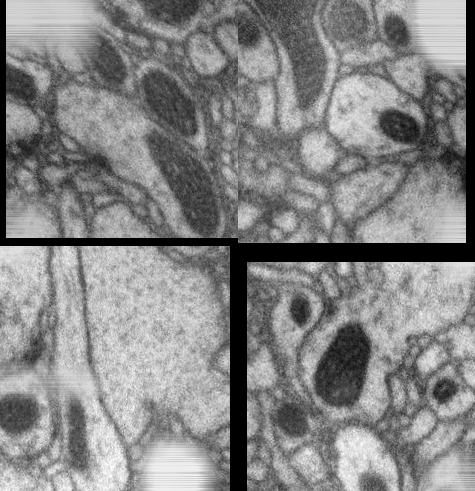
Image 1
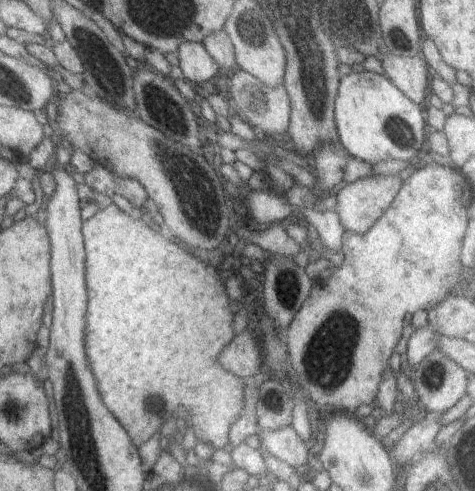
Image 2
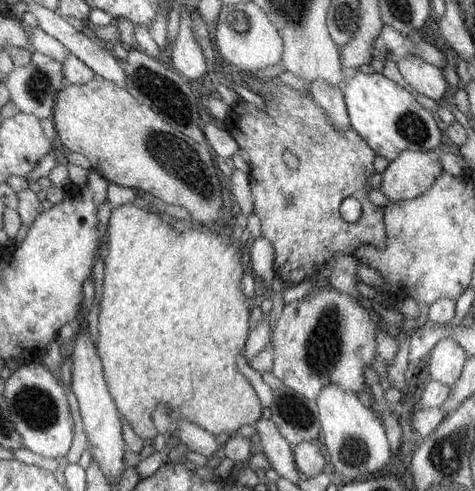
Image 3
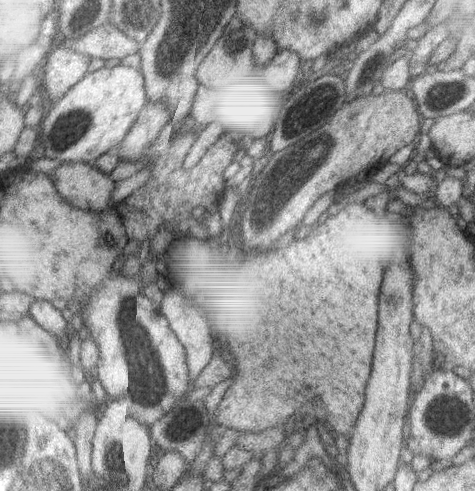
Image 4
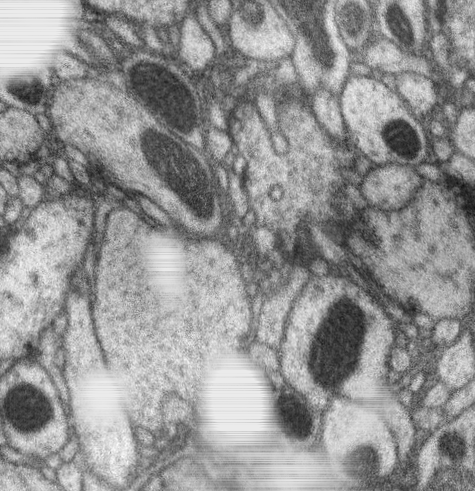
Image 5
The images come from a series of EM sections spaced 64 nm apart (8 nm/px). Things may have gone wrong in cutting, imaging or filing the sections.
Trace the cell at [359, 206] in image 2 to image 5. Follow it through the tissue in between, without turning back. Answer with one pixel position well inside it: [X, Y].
[390, 186]

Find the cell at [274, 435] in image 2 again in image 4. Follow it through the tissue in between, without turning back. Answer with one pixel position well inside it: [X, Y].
[169, 470]

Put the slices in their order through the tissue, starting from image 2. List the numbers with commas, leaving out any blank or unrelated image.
2, 1, 4, 5, 3

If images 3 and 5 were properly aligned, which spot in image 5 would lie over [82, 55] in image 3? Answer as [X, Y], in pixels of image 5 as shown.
[74, 54]

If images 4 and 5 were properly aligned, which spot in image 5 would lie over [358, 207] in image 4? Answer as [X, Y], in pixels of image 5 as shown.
[118, 210]

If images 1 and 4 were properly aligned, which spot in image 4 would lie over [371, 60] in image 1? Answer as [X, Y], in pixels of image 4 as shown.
[110, 51]

